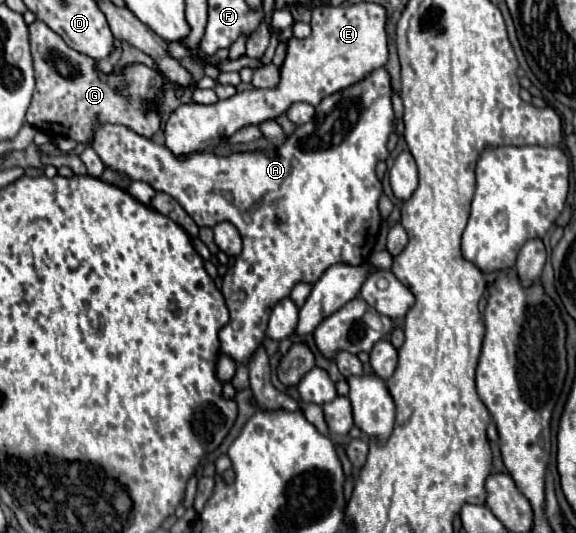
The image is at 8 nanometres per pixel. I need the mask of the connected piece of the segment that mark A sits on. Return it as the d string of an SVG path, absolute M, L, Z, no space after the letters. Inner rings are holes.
M377 68L373 70L367 78L363 78L361 82L341 90L341 92L335 92L331 96L325 96L325 100L321 100L321 104L317 106L317 118L313 118L311 122L299 126L283 146L279 146L277 150L275 148L269 148L269 150L261 150L261 152L243 152L243 154L231 154L231 156L215 156L213 152L195 152L193 156L185 156L185 158L175 158L169 148L165 146L159 146L155 142L151 142L149 138L121 126L121 124L101 124L95 134L93 134L93 150L99 154L99 158L103 160L103 164L117 172L117 174L123 174L127 176L129 180L143 180L147 184L151 184L157 192L165 192L169 194L171 198L175 198L181 208L195 220L197 226L215 226L217 222L223 222L223 220L229 220L231 224L237 226L237 230L241 232L242 238L242 251L241 255L238 255L232 267L230 267L223 277L221 290L223 290L223 296L225 296L225 304L229 308L229 314L231 314L231 320L229 324L221 330L221 350L229 356L233 356L237 362L247 362L249 356L253 356L253 352L259 348L259 344L263 342L265 338L265 330L267 330L267 320L269 320L269 314L273 310L273 306L281 300L281 298L287 298L293 290L295 284L303 282L303 280L319 280L321 274L333 266L333 264L339 264L339 262L347 262L347 264L361 264L369 258L371 250L373 250L373 244L377 240L377 232L379 232L379 226L381 226L381 216L379 216L379 208L377 208L377 200L381 196L381 182L379 178L375 176L375 166L379 160L387 160L387 140L389 140L389 134L393 132L393 106L391 106L391 96L393 96L393 88L391 88L391 76L385 68Z

